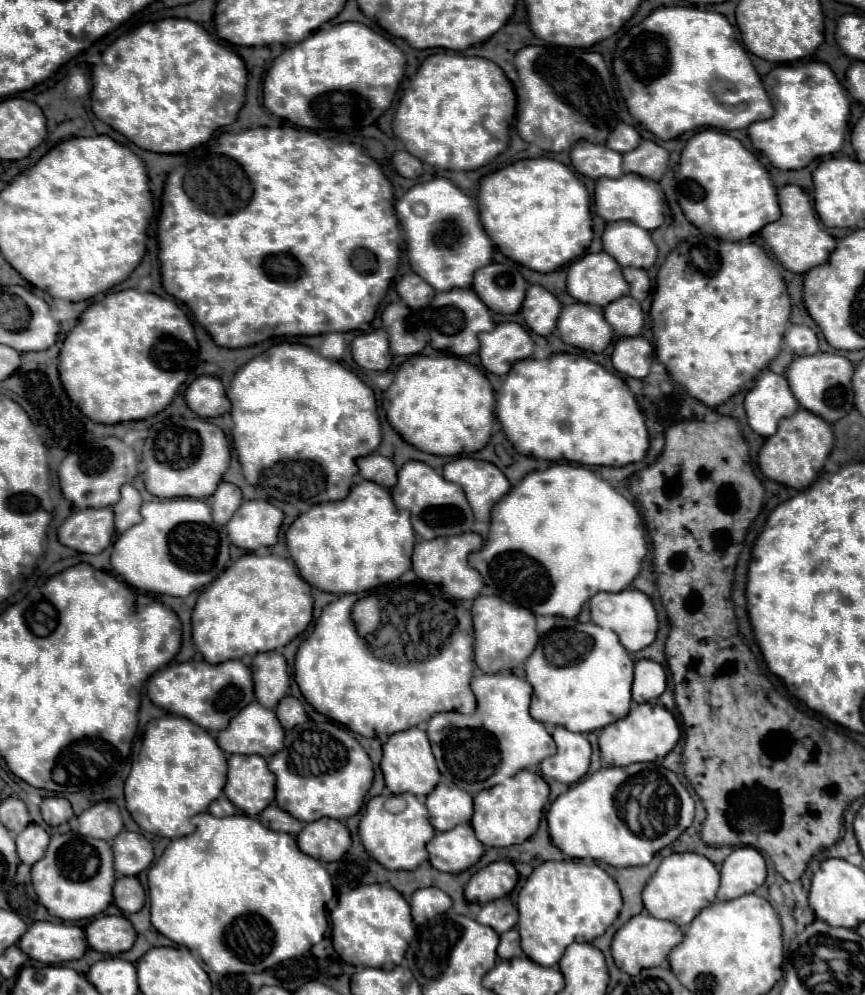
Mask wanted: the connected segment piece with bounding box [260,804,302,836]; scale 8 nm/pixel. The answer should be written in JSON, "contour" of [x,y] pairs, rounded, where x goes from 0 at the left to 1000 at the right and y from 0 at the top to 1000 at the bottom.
{"contour":[[[319,808],[310,810],[303,818],[301,818],[301,826],[314,834],[321,836],[333,836],[333,838],[345,838],[349,834],[349,826],[342,824],[340,820],[333,820],[333,816],[328,816],[326,812],[321,812]]]}

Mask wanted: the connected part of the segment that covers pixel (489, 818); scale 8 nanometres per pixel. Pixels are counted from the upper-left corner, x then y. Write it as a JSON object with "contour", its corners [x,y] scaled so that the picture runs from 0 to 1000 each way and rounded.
{"contour":[[[601,774],[583,788],[553,796],[548,800],[548,820],[546,820],[546,832],[550,836],[550,842],[560,850],[576,850],[576,852],[610,844],[622,834],[629,808],[634,806],[634,798],[636,798],[634,786],[624,778],[613,774]]]}

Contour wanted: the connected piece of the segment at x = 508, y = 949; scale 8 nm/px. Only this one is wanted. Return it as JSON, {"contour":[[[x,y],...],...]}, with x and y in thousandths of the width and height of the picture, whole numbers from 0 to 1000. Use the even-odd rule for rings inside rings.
{"contour":[[[592,933],[587,937],[583,937],[578,941],[578,951],[576,951],[576,961],[580,965],[590,965],[592,961],[603,961],[603,953],[601,953],[601,941],[599,935]]]}

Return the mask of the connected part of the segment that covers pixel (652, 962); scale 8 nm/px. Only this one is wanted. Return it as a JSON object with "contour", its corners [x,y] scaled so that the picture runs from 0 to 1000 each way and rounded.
{"contour":[[[742,917],[742,919],[735,919],[733,923],[728,923],[710,939],[710,945],[708,945],[708,961],[710,961],[712,971],[719,977],[724,977],[728,981],[738,981],[745,973],[763,971],[772,963],[772,957],[782,949],[786,949],[786,945],[788,945],[788,935],[779,927],[761,925],[761,923],[751,921],[749,917]]]}

